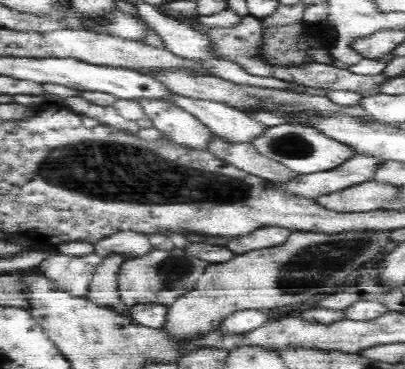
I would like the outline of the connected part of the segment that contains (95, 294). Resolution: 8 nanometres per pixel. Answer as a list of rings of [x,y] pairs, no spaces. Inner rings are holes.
[[[112,256],[102,260],[98,266],[93,281],[90,283],[87,298],[104,308],[114,309],[116,312],[125,312],[128,309],[122,300],[119,299],[118,291],[115,290],[114,276],[118,273],[119,265],[126,258]]]

